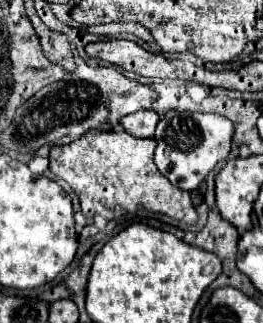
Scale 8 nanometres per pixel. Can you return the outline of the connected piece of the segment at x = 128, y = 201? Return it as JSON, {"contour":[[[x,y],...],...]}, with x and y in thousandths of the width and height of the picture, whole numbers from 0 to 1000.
{"contour":[[[338,402],[308,427],[247,452],[202,452],[186,471],[186,526],[247,557],[300,607],[316,669],[392,663],[407,681],[513,650],[574,650],[665,681],[741,693],[749,656],[726,607],[665,582],[582,508],[589,427],[513,427],[483,409]]]}

